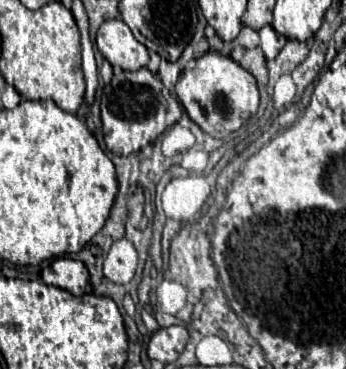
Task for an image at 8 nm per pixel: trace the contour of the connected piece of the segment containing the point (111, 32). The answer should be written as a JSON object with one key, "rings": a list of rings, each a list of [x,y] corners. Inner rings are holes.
{"rings":[[[119,18],[101,24],[97,30],[97,46],[113,68],[139,70],[149,62],[147,48],[135,40],[129,26]]]}

